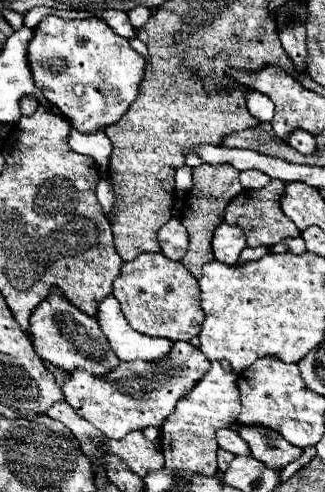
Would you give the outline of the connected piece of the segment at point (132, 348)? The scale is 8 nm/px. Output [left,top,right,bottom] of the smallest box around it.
[96,296,172,360]

